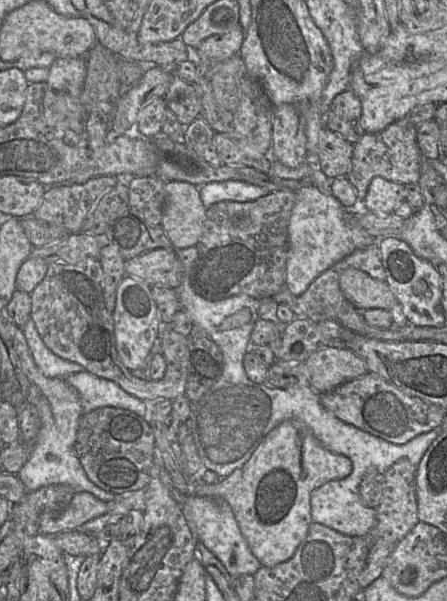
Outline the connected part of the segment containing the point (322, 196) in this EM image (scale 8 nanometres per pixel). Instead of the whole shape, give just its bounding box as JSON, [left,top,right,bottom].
[286,185,379,296]

